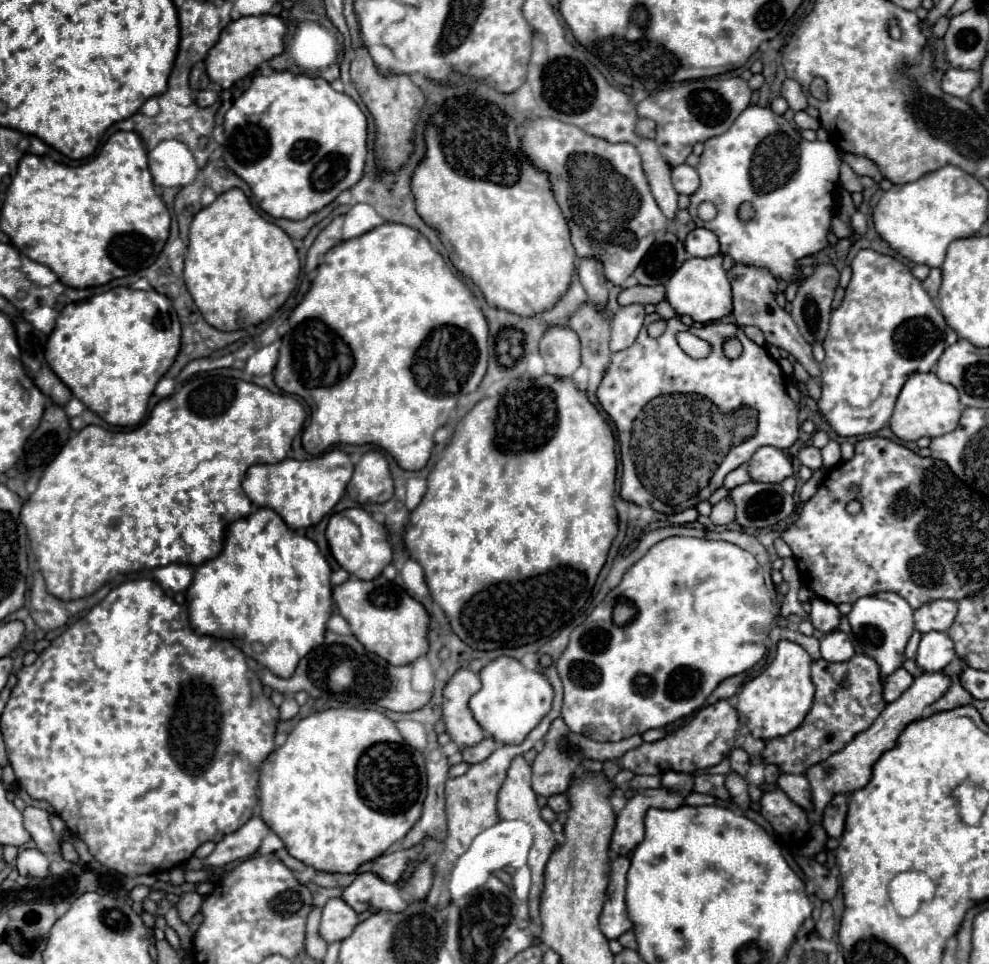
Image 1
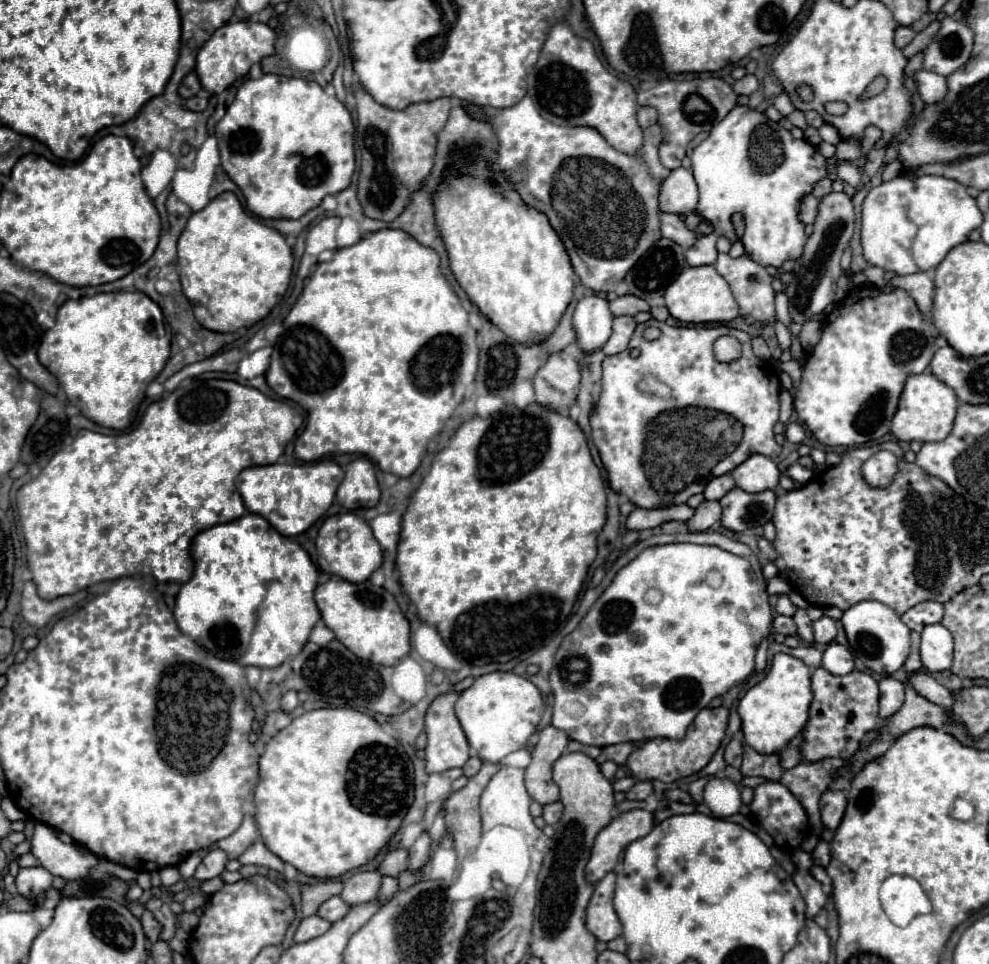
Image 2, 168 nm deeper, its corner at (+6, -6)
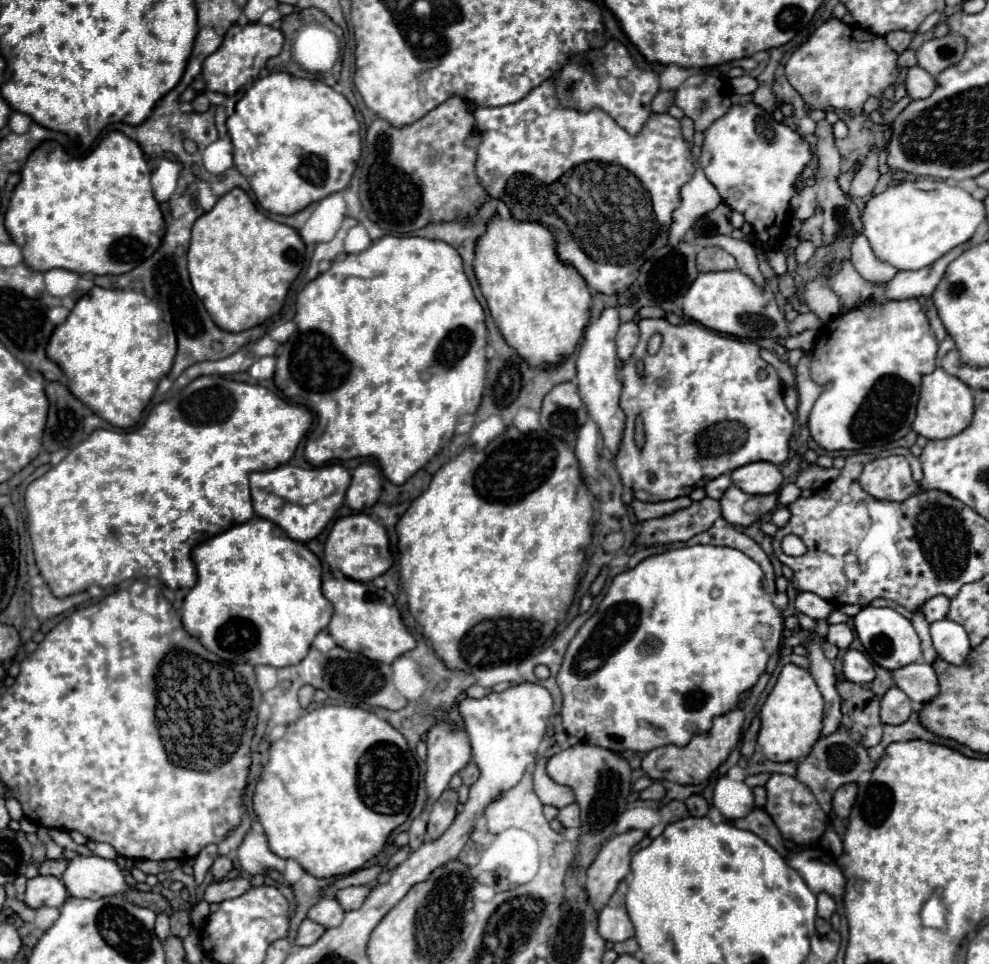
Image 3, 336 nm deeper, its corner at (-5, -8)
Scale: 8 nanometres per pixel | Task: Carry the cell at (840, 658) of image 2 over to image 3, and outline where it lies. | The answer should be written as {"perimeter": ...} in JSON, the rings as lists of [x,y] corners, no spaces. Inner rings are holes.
{"perimeter":[[[846,650],[846,654],[844,654],[844,674],[854,684],[868,684],[876,678],[874,664],[858,650]]]}

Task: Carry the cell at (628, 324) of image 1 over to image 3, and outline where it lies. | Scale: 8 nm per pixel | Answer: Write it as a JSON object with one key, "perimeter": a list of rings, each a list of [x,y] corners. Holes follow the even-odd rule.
{"perimeter":[[[636,322],[620,324],[618,334],[616,334],[616,350],[618,350],[618,358],[622,362],[630,360],[634,348],[638,344],[638,338],[640,338],[640,332],[638,332],[638,324]]]}

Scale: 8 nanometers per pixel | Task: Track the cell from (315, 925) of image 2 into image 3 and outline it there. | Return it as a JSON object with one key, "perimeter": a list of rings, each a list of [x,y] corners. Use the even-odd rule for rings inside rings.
{"perimeter":[[[304,920],[298,928],[298,936],[296,936],[296,944],[298,946],[310,946],[314,944],[322,934],[324,934],[324,926],[312,922],[312,920]]]}

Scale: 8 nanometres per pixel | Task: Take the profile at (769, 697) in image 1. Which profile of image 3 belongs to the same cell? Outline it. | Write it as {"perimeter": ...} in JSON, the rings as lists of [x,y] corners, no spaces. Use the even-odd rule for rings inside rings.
{"perimeter":[[[794,664],[784,666],[776,686],[772,688],[770,696],[766,698],[759,712],[762,726],[760,726],[756,748],[760,748],[762,754],[772,762],[794,762],[806,758],[812,746],[816,744],[816,740],[820,738],[822,710],[824,710],[824,698],[810,672]]]}

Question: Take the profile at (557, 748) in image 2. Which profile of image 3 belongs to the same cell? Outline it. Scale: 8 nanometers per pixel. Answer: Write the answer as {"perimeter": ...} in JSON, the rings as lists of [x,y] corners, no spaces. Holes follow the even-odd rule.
{"perimeter":[[[546,758],[536,760],[536,770],[534,770],[534,792],[538,794],[542,804],[550,804],[556,808],[564,808],[574,802],[574,792],[568,786],[556,784],[548,774],[546,774]]]}

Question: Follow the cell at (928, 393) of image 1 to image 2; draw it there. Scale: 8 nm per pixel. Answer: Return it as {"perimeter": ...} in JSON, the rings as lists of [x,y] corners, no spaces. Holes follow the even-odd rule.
{"perimeter":[[[931,372],[909,376],[905,382],[905,388],[901,392],[901,398],[899,398],[897,414],[891,420],[891,434],[897,440],[905,440],[905,442],[911,442],[911,440],[919,440],[919,442],[945,440],[953,428],[955,412],[957,412],[957,396],[949,386],[939,382]]]}

